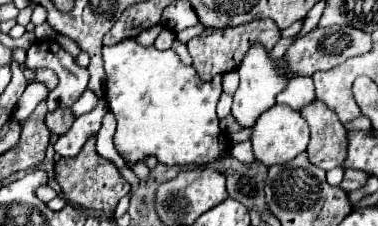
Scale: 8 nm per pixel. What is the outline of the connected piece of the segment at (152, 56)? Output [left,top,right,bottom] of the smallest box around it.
[101,39,229,165]

